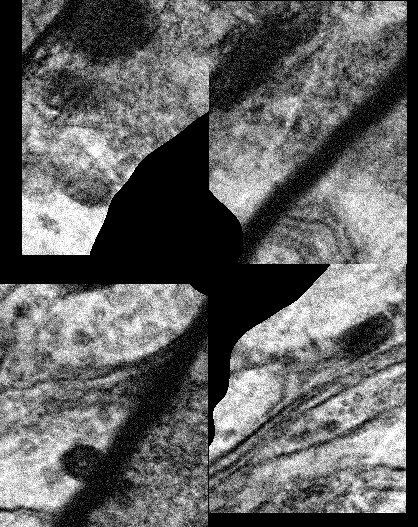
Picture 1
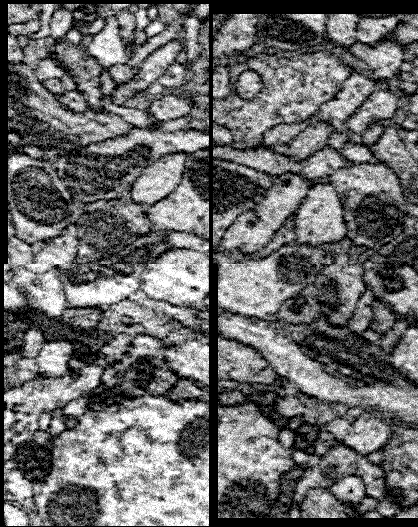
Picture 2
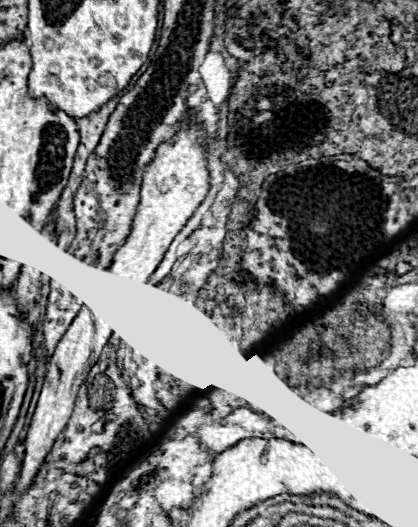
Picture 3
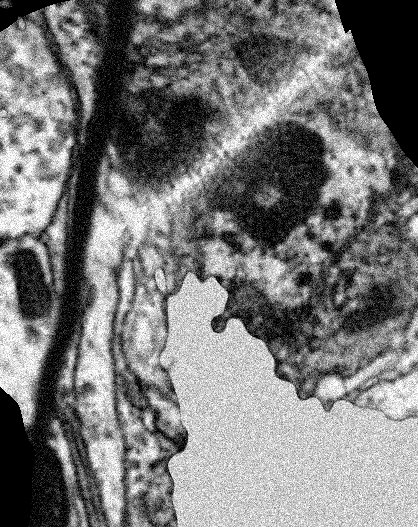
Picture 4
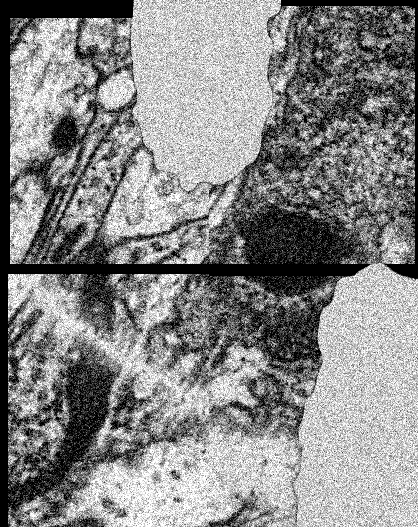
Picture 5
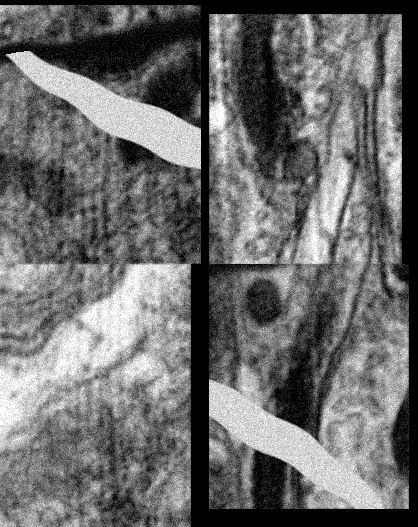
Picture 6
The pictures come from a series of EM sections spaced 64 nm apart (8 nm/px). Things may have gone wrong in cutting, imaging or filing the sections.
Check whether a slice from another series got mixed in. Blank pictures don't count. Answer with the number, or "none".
2

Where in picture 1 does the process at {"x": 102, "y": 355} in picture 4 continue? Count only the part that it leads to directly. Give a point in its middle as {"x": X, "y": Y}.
{"x": 51, "y": 468}

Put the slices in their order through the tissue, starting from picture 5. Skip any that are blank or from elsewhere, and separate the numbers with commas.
5, 1, 6, 3, 4

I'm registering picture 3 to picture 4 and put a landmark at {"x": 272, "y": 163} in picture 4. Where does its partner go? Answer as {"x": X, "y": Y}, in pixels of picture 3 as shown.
{"x": 336, "y": 201}

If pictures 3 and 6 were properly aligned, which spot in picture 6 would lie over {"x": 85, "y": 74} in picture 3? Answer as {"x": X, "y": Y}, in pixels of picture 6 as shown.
{"x": 382, "y": 343}

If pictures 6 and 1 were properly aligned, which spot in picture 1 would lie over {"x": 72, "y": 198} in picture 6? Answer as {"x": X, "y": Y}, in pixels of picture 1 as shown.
{"x": 192, "y": 521}

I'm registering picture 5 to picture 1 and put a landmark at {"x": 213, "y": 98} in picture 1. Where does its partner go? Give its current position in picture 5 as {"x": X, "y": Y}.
{"x": 73, "y": 454}

